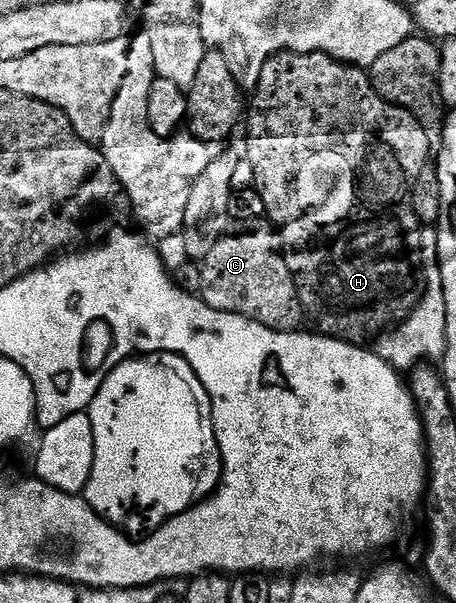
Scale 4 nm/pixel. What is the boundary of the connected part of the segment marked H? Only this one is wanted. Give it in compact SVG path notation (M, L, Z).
M280 52L277 56L271 56L266 66L262 66L262 74L258 78L254 96L256 101L253 104L251 101L250 111L246 116L246 128L248 124L246 159L254 168L256 192L262 194L262 202L266 202L267 219L280 233L280 243L284 249L288 269L296 283L296 294L300 297L303 315L307 323L309 320L313 324L309 325L321 336L345 340L347 344L363 345L368 342L364 340L375 341L393 326L407 320L420 305L420 299L424 297L426 277L422 269L426 259L425 229L414 210L412 195L420 176L429 167L430 157L434 152L434 144L432 148L432 140L428 137L431 136L429 129L423 128L414 118L414 114L390 103L389 100L384 100L377 94L372 87L371 75L365 69L344 64L341 60L335 60L332 56L321 52Z

